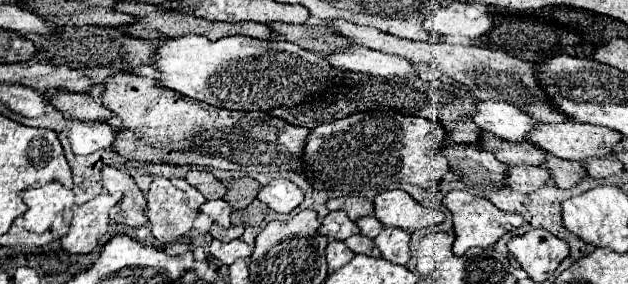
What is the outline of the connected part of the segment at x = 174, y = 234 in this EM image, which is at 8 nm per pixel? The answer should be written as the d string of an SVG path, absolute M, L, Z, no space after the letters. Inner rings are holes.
M154 178L146 194L148 222L152 234L162 244L172 244L192 230L196 210L188 208L186 196L168 178Z

